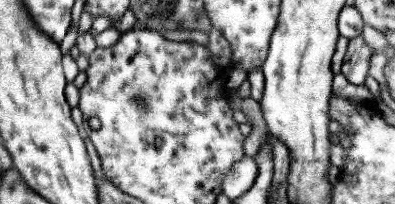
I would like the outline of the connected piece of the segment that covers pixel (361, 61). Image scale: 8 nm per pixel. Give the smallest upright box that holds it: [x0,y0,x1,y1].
[340,34,374,86]

